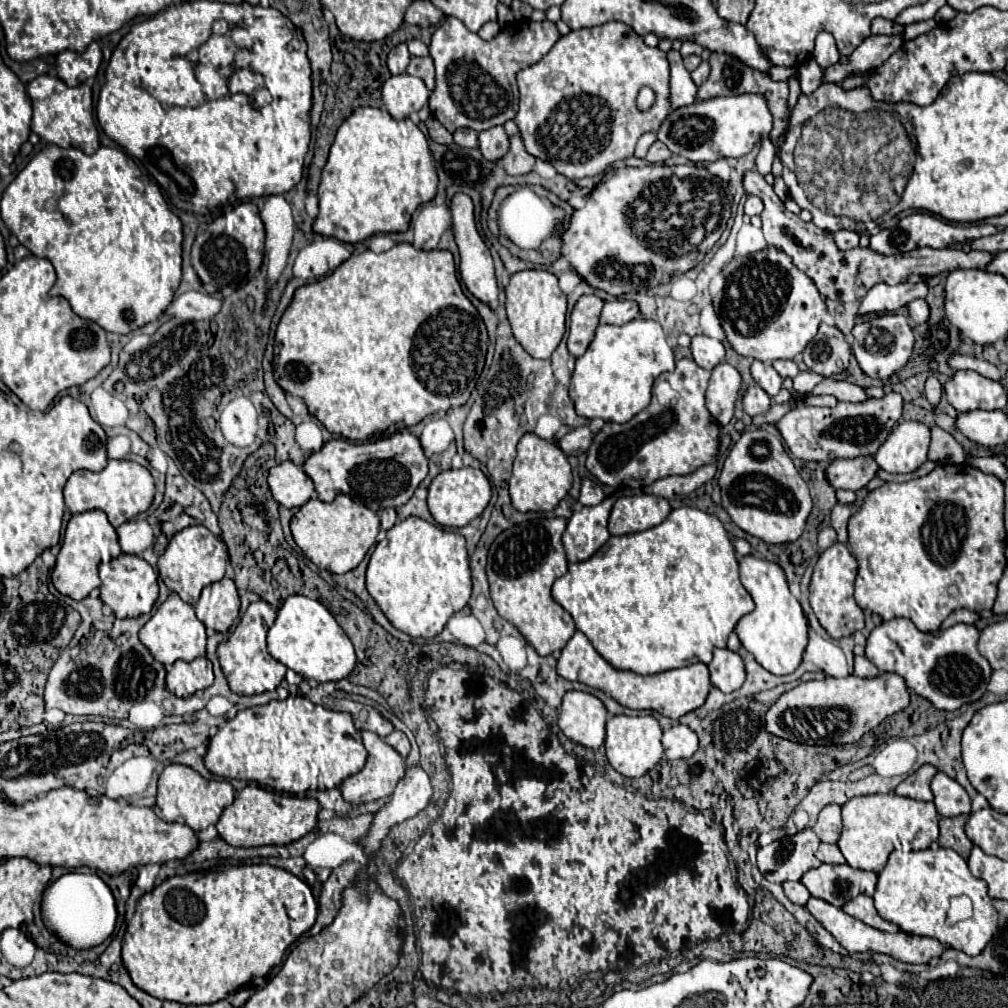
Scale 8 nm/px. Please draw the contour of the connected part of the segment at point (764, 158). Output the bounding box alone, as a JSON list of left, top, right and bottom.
[757,137,775,175]

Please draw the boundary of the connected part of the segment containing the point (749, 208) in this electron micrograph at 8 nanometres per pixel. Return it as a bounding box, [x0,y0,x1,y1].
[745,195,763,217]

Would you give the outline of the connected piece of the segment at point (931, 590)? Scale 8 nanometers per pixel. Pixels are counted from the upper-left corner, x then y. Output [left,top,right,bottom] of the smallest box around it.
[849,465,1007,633]

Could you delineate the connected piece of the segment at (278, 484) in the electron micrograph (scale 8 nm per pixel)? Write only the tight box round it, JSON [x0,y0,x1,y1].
[267,461,315,507]

